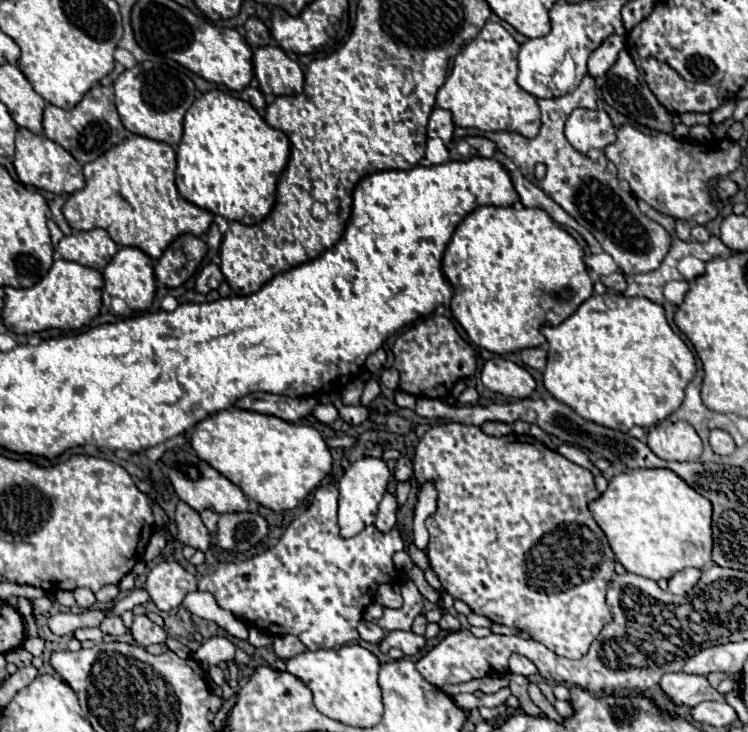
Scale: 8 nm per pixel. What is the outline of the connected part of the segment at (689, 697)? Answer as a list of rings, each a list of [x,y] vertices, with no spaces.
[[[686,672],[666,674],[662,676],[660,686],[676,704],[684,706],[696,706],[704,700],[724,701],[724,696],[710,686],[708,678],[698,674],[686,674]]]

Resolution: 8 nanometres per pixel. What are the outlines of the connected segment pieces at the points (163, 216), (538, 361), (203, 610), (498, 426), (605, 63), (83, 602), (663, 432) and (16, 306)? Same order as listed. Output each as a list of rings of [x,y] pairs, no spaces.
[[[128,134],[120,144],[84,166],[86,186],[70,194],[62,214],[76,230],[102,228],[118,246],[140,248],[156,260],[180,234],[202,236],[212,224],[210,212],[202,212],[178,194],[174,170],[176,152],[168,144]]]
[[[526,348],[520,352],[520,358],[526,366],[542,370],[546,366],[546,350],[544,348]]]
[[[202,590],[190,592],[190,596],[186,596],[186,600],[184,600],[184,606],[196,616],[216,622],[228,634],[232,634],[236,638],[244,638],[244,640],[248,638],[246,626],[240,620],[236,620],[228,610],[222,610],[210,592],[202,592]]]
[[[486,422],[480,428],[490,436],[506,436],[506,434],[512,432],[512,426],[504,424],[504,422]]]
[[[610,36],[600,48],[596,48],[588,58],[588,74],[592,78],[604,76],[618,58],[618,52],[624,48],[624,36]]]
[[[76,588],[74,590],[74,598],[76,598],[76,604],[82,606],[82,608],[90,608],[96,602],[94,594],[88,588]]]
[[[662,420],[648,430],[648,448],[662,460],[698,460],[702,440],[690,424]]]
[[[54,260],[52,268],[48,274],[36,282],[30,288],[4,288],[4,308],[2,308],[2,322],[6,328],[14,334],[34,334],[42,332],[46,328],[60,328],[60,330],[78,330],[86,324],[90,324],[102,306],[102,274],[94,268],[82,266],[78,262],[68,262],[68,260]]]

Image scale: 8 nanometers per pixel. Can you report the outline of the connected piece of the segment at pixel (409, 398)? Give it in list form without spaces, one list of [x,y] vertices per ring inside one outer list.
[[[397,390],[395,392],[394,400],[400,408],[415,409],[416,397],[404,391]]]

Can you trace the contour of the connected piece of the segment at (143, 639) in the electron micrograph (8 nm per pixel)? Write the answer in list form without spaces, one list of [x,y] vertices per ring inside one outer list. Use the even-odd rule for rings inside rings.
[[[144,614],[134,618],[132,624],[132,636],[140,646],[150,646],[150,644],[158,644],[158,642],[166,642],[166,632],[154,624],[152,620],[148,620]]]

